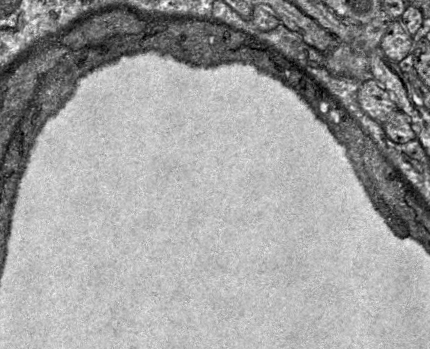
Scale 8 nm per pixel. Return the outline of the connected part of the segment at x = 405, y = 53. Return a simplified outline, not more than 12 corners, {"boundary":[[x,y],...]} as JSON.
{"boundary":[[393,20],[379,49],[394,62],[407,63],[414,38]]}

